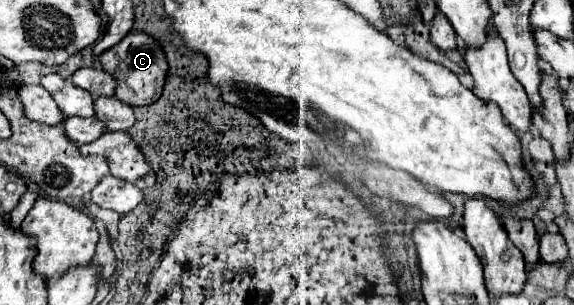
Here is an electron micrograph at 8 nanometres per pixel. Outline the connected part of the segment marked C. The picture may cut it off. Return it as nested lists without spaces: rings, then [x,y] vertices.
[[[130,32],[126,38],[122,38],[116,46],[102,52],[98,56],[98,62],[102,68],[118,80],[116,96],[130,106],[146,106],[160,98],[164,82],[166,82],[166,56],[164,48],[158,44],[156,38],[150,38],[142,32]]]

